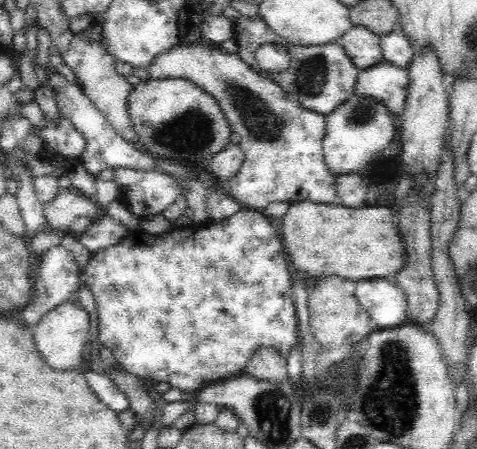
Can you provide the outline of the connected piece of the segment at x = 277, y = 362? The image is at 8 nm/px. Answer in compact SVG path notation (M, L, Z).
M264 348L256 352L256 356L248 362L246 374L254 376L264 382L272 384L284 384L288 382L288 370L286 370L286 358L276 354L272 348Z

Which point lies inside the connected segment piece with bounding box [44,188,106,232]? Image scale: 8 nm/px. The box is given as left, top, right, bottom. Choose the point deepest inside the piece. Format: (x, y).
(70, 205)

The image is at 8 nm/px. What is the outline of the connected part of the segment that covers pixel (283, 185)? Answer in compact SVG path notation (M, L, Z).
M178 42L172 44L172 48L166 48L160 52L160 56L154 56L146 66L146 76L150 80L188 80L196 88L210 94L216 104L222 108L222 112L228 118L228 124L232 126L232 134L238 134L242 142L238 144L246 160L240 168L240 172L230 180L230 192L232 198L242 204L248 210L266 210L274 202L286 202L286 204L336 204L336 176L328 170L328 164L324 160L324 134L326 134L326 116L312 112L304 106L300 106L294 98L288 96L288 92L276 84L274 76L268 76L266 72L258 72L252 66L244 62L240 54L230 54L226 50L212 48L198 42Z

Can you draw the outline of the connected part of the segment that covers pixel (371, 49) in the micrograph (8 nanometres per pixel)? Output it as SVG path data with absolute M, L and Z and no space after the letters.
M362 24L360 26L352 26L336 42L346 50L346 54L352 58L352 62L354 62L354 66L358 70L372 68L374 64L384 60L382 38L376 36L370 28L362 26Z

